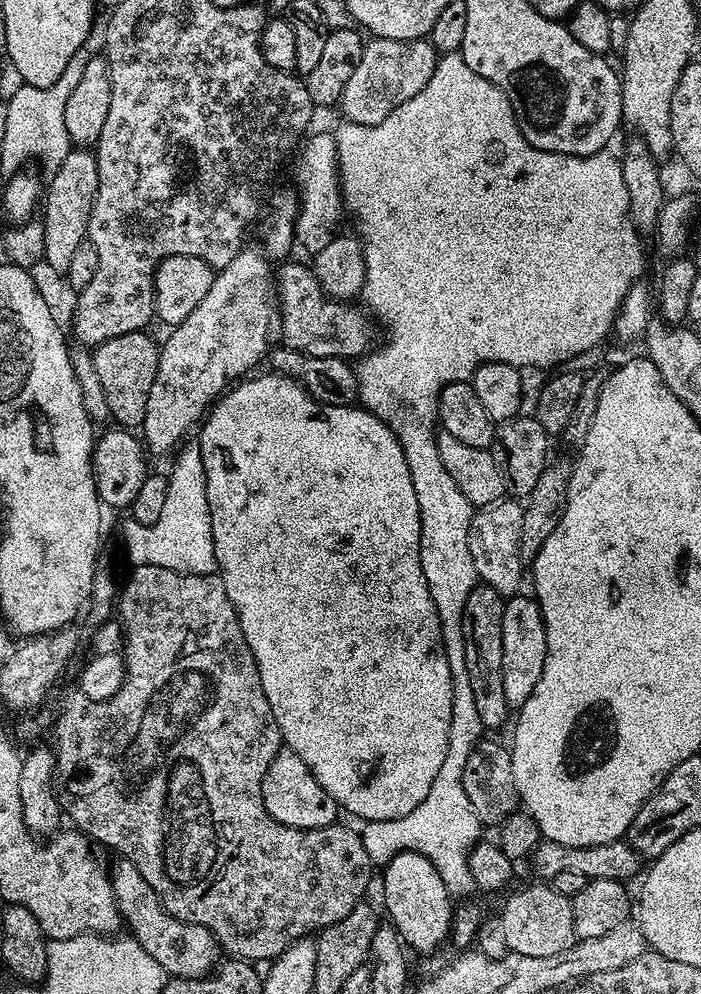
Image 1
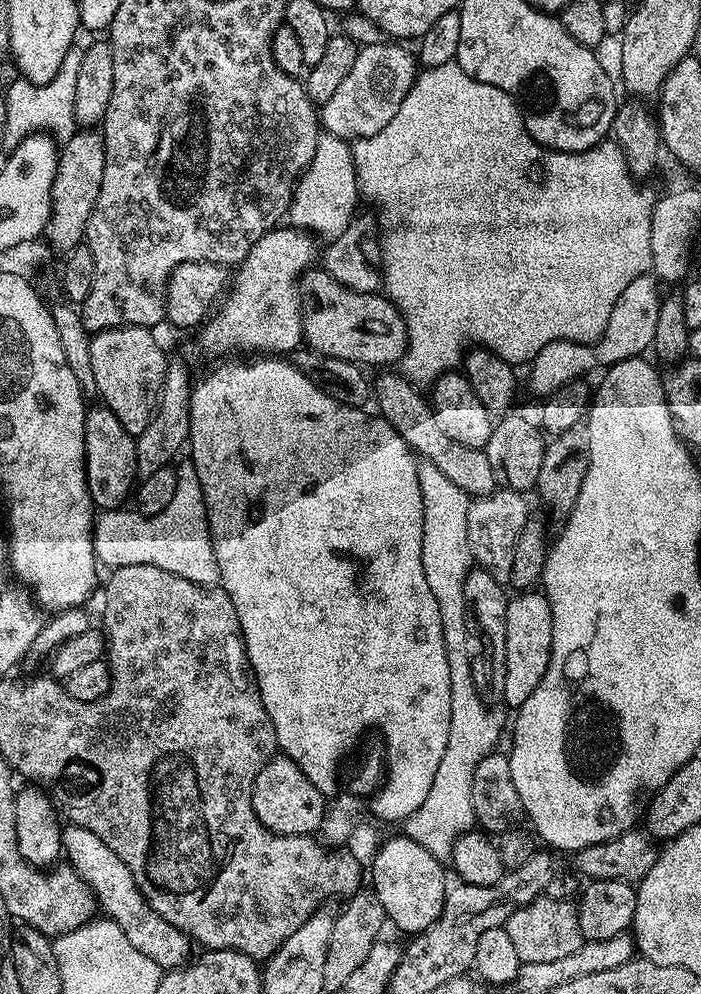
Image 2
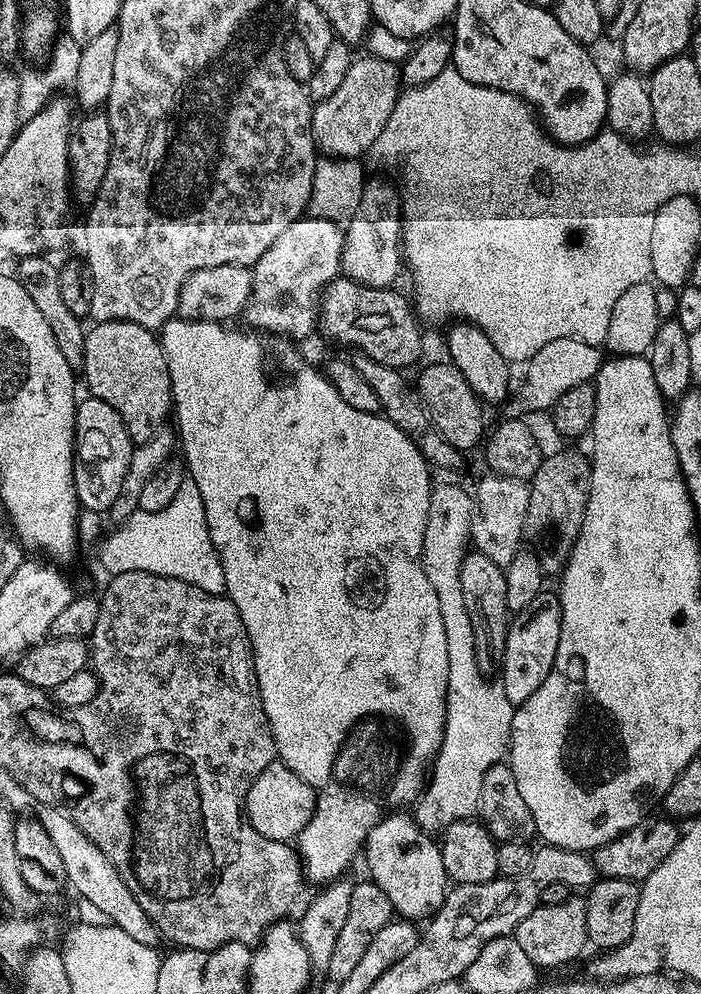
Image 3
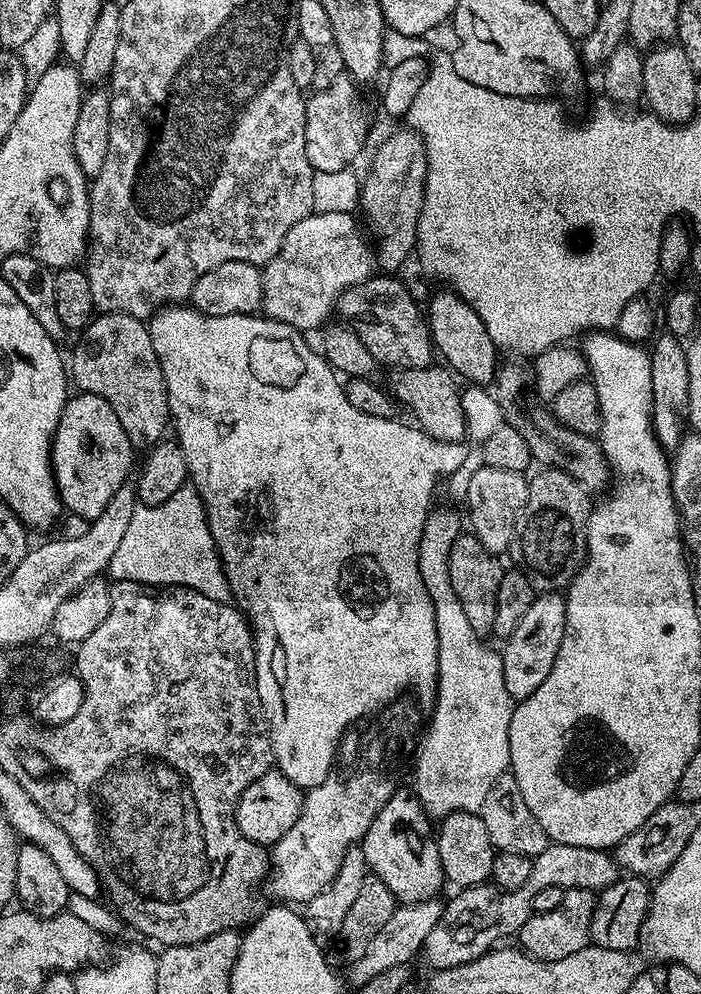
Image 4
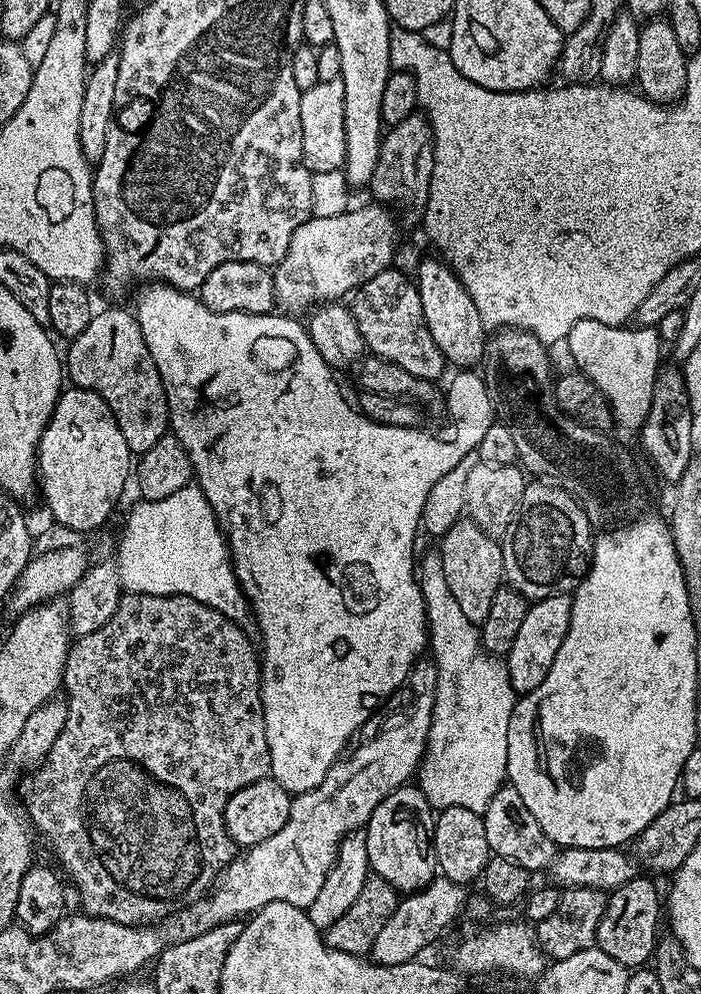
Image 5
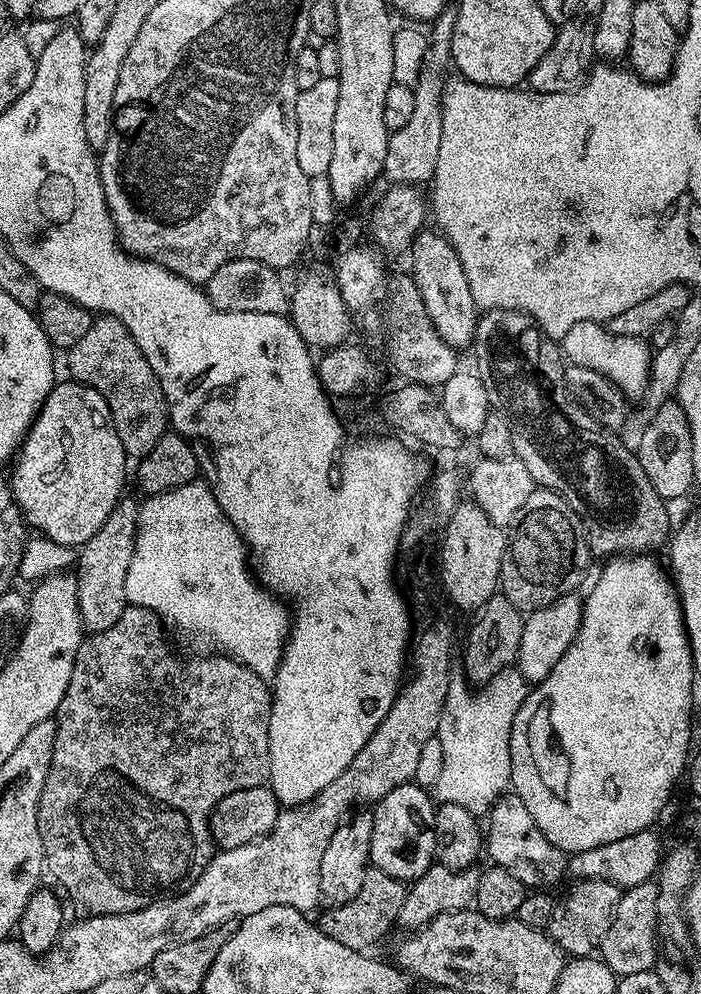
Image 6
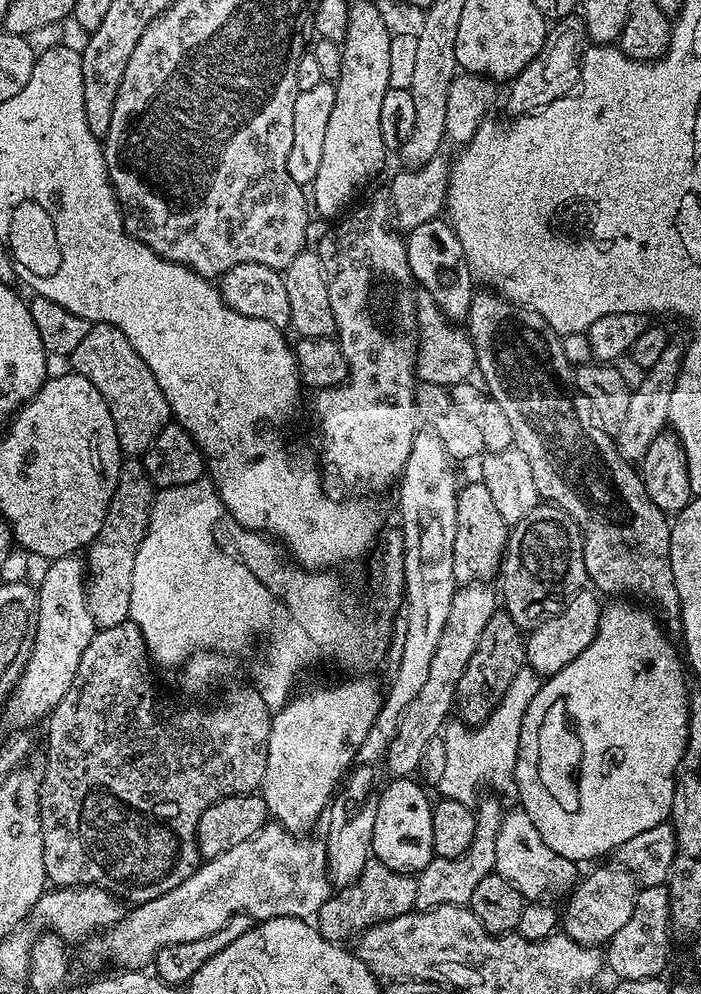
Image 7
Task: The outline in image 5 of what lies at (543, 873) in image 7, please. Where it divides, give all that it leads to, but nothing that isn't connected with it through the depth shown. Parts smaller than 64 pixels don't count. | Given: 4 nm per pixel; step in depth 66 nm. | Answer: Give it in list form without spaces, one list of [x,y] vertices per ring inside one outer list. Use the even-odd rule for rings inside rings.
[[[505,782],[490,798],[490,806],[486,806],[482,813],[486,826],[486,840],[492,851],[492,856],[501,856],[504,860],[512,860],[518,866],[528,869],[529,873],[536,874],[551,869],[553,860],[558,855],[557,844],[548,837],[546,830],[538,826],[538,818],[530,814],[526,802],[518,795],[514,786]]]

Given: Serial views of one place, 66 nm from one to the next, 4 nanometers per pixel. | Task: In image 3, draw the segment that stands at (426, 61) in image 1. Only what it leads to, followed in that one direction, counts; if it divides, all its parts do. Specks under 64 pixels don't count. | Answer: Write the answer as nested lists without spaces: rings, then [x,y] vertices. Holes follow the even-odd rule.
[[[364,54],[364,57],[353,59],[350,71],[346,74],[342,86],[330,94],[330,98],[319,101],[315,105],[312,114],[312,134],[321,153],[332,158],[360,158],[371,149],[372,143],[382,134],[390,114],[394,110],[396,100],[402,91],[402,72],[393,61],[383,60],[371,54]]]

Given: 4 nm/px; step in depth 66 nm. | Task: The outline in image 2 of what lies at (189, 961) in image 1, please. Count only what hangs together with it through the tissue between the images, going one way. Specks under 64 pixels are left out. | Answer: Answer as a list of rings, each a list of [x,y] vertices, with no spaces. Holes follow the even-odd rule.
[[[68,822],[63,825],[60,843],[67,863],[90,886],[103,915],[122,929],[122,934],[126,934],[134,950],[142,950],[142,954],[146,954],[146,958],[150,958],[150,962],[162,970],[180,968],[189,963],[193,955],[193,941],[182,934],[182,930],[170,926],[162,914],[158,914],[144,901],[142,890],[138,890],[138,882],[134,882],[134,874],[130,874],[130,866],[126,866],[126,862],[122,862],[122,858],[118,858],[118,854],[114,854],[114,850],[110,850],[102,838],[98,838],[98,834]]]

